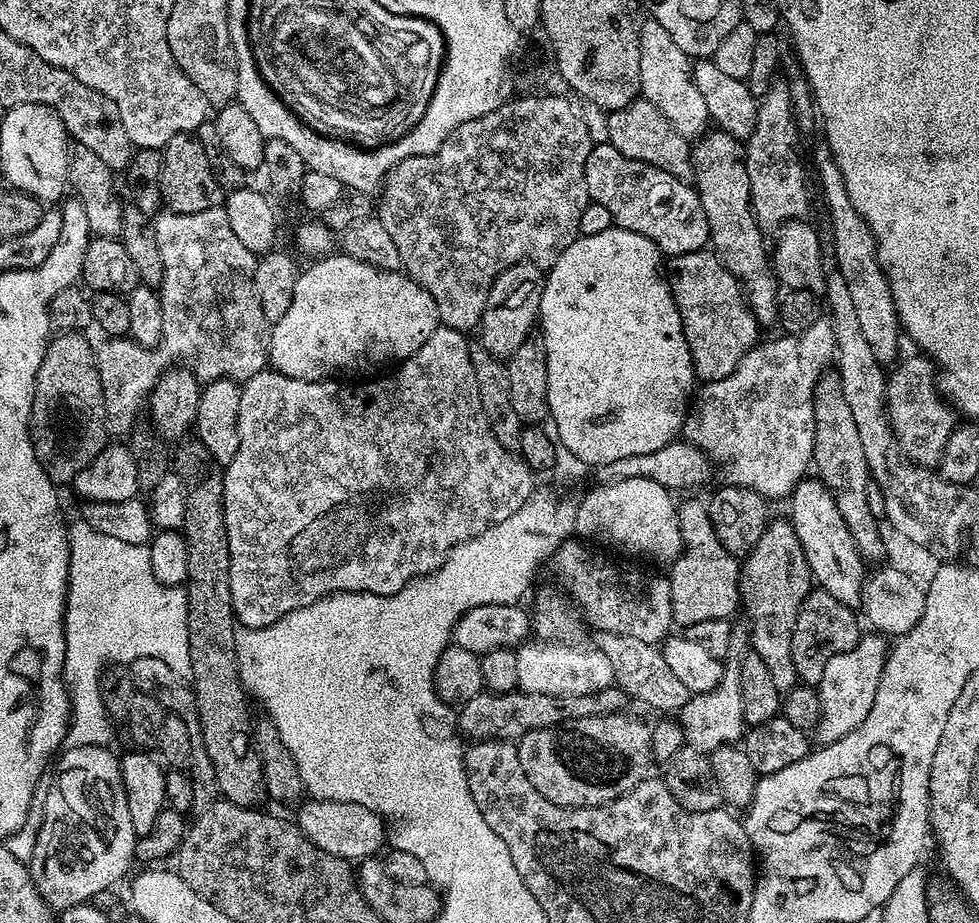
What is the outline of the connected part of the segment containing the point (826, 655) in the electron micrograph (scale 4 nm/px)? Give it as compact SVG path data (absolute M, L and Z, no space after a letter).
M809 592L796 619L790 642L790 654L794 654L794 670L803 683L819 685L822 674L826 674L826 662L830 662L830 658L837 654L846 654L846 650L854 650L854 646L858 646L862 629L861 621L858 616L856 621L856 616L853 609L842 606L842 602L838 602L838 598L833 598L829 592Z

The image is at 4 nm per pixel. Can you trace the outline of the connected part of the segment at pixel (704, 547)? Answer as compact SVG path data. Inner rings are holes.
M703 499L701 500L680 500L676 517L678 518L678 530L680 531L680 537L682 538L682 548L680 550L680 556L678 559L673 560L670 565L670 571L667 573L668 581L670 582L670 598L672 599L672 618L673 621L681 629L694 626L694 622L710 622L711 620L727 620L735 617L736 607L737 610L741 607L742 597L740 595L740 569L742 567L741 561L730 554L730 550L726 550L726 546L722 546L722 542L718 542L718 534L714 534L714 526L710 522L710 514L708 513L707 503Z

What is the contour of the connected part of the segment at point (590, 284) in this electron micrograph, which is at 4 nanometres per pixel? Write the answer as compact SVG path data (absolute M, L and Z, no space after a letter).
M613 227L602 230L602 234L577 236L575 242L552 263L544 278L544 293L540 303L539 331L542 333L546 350L546 366L548 367L548 410L558 422L558 433L566 450L574 454L576 459L586 466L599 466L618 462L618 458L631 458L633 454L650 454L654 450L662 450L662 446L671 444L681 435L684 419L688 417L690 401L694 396L694 373L692 355L686 342L686 334L682 330L682 318L678 314L678 306L672 300L672 291L668 288L667 279L662 278L662 253L650 238L642 234L634 234L634 230Z

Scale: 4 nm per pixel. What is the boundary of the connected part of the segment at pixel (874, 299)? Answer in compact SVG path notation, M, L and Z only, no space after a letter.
M820 146L816 152L814 174L824 183L824 200L828 203L828 212L832 218L832 252L836 255L834 268L842 274L846 287L850 289L862 335L880 364L895 365L901 355L902 329L888 279L876 257L874 234L862 214L854 210L854 202L850 202L850 194L846 194L846 182L842 182L842 170L838 170L838 162L834 162L832 151L826 146Z

